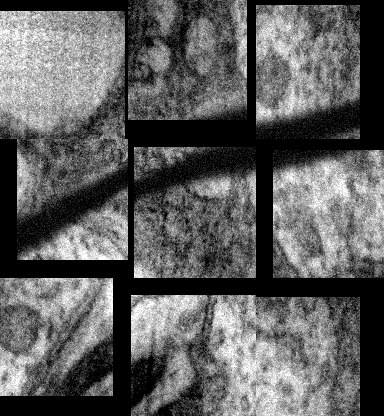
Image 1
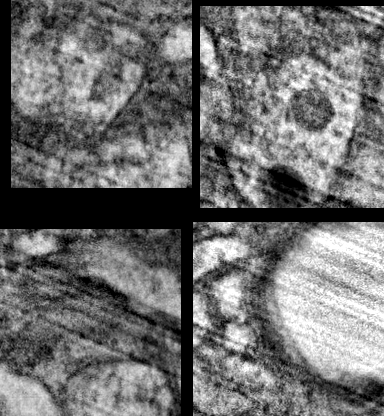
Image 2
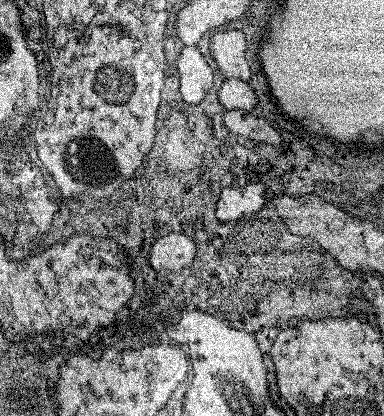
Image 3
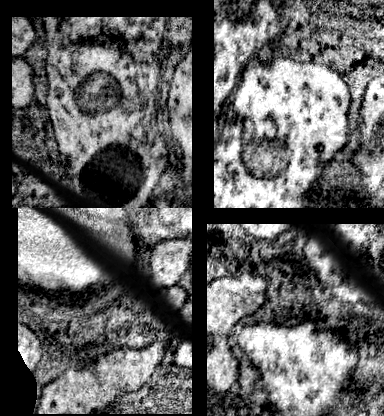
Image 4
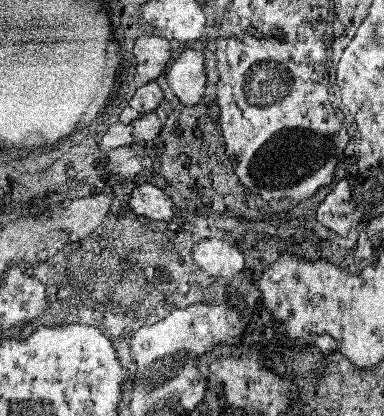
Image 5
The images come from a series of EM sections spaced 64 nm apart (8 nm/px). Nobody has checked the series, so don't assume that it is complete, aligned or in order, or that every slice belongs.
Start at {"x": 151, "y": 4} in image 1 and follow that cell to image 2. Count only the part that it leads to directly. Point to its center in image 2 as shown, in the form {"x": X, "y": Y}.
{"x": 228, "y": 290}

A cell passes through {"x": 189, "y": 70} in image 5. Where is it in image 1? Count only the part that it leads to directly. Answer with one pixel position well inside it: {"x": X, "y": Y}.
{"x": 201, "y": 42}

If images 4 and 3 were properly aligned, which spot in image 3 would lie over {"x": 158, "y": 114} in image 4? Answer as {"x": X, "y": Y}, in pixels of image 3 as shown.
{"x": 45, "y": 101}

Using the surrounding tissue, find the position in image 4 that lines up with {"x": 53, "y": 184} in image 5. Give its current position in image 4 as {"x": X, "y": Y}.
{"x": 112, "y": 333}

